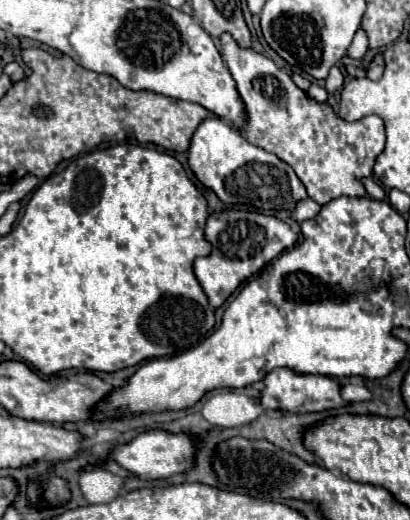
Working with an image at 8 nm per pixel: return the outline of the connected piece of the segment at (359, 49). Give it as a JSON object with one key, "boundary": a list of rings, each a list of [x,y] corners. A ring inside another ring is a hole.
{"boundary":[[[360,27],[356,31],[356,37],[354,37],[354,41],[352,41],[346,55],[350,55],[352,59],[358,59],[358,57],[362,57],[366,53],[366,49],[368,49],[368,35],[364,35],[364,29]]]}

